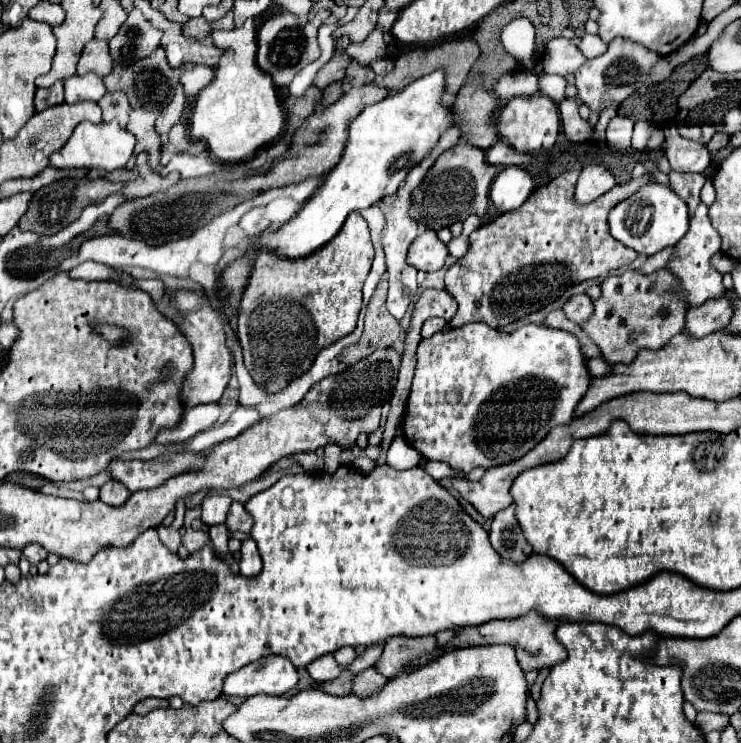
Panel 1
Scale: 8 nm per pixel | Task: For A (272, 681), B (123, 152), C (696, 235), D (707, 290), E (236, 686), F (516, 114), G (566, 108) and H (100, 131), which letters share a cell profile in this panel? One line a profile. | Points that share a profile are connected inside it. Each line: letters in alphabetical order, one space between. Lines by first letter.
A E
B H
C D
F
G

